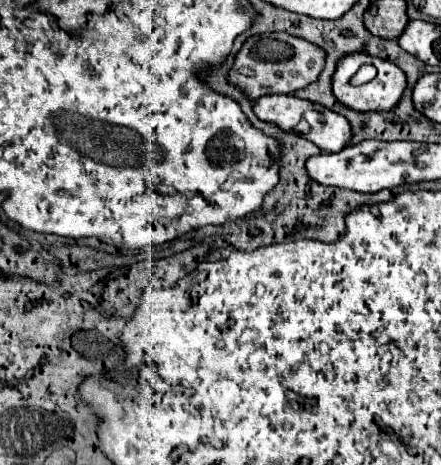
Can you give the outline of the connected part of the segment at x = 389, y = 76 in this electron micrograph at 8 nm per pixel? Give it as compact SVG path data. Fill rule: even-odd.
M352 53L352 55L344 57L344 61L340 61L340 65L332 77L332 89L334 89L336 99L340 99L340 103L344 103L346 107L350 107L354 111L382 113L382 111L392 111L400 103L404 91L408 89L408 81L406 81L404 73L396 65L392 65L390 61L380 61L378 57L368 57L366 53ZM362 65L374 65L378 69L378 75L370 83L356 87L356 85L352 85L352 77L358 73L358 69Z

